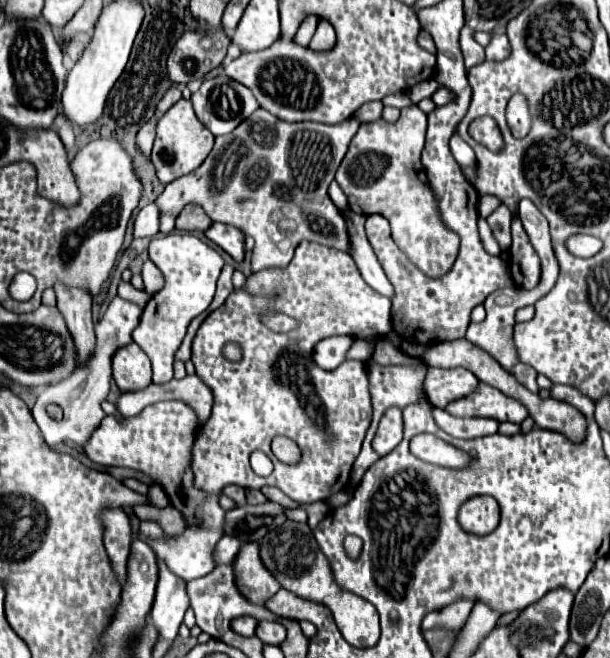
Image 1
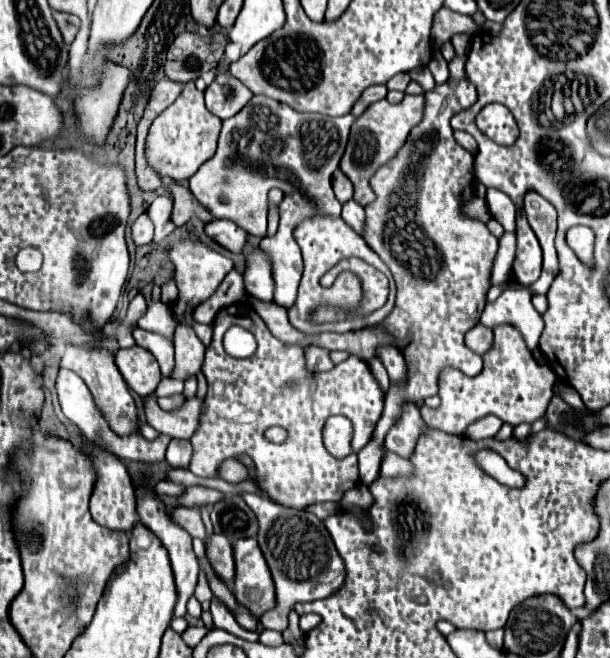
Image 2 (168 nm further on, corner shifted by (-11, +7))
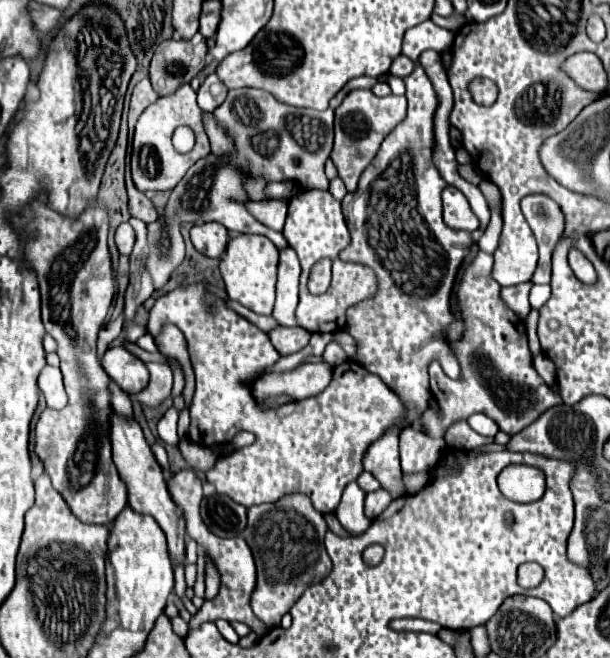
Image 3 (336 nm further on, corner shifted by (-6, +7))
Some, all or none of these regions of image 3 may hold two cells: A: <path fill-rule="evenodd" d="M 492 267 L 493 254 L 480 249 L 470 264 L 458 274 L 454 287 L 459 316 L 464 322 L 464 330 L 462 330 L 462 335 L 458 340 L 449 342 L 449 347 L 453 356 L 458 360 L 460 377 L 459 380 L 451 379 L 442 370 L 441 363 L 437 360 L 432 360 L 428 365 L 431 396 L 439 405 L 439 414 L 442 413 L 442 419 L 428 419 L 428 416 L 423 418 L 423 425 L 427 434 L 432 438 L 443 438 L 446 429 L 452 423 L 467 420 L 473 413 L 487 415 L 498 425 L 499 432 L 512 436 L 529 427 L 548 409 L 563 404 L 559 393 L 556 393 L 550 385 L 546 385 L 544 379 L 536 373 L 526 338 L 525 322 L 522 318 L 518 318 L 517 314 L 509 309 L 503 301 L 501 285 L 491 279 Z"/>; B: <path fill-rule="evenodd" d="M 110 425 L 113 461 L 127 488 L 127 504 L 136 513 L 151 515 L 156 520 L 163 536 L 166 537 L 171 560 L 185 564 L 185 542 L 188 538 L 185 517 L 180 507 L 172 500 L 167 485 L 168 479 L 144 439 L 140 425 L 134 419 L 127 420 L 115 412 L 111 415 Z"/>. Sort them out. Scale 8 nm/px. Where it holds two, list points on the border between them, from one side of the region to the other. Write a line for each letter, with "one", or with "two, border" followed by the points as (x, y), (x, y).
A: one
B: one

